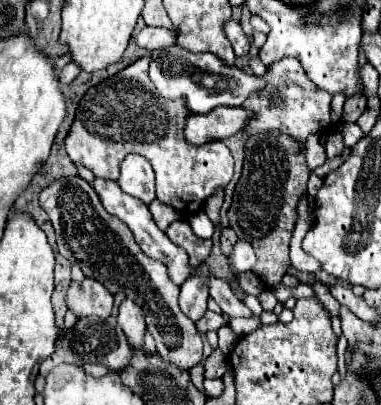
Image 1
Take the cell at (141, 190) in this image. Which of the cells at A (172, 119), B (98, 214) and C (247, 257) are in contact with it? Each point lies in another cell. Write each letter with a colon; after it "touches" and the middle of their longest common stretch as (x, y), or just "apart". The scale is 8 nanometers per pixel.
A: touches (147, 161)
B: apart
C: apart

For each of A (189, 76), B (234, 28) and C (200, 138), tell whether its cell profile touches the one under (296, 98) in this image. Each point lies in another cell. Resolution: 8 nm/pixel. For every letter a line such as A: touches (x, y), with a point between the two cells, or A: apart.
A: touches (256, 91)
B: apart
C: touches (251, 116)

